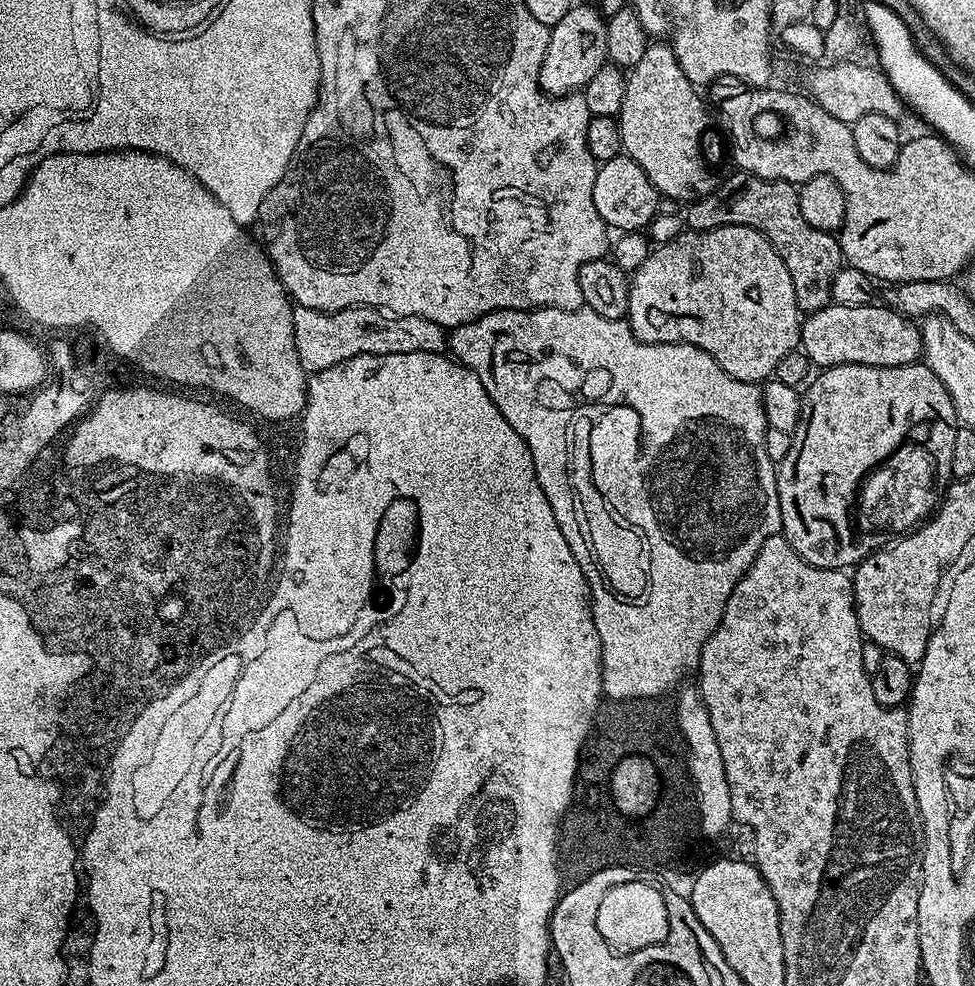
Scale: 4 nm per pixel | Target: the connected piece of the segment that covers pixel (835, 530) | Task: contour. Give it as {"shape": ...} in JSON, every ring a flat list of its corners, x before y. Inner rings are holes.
{"shape":[[923,362,897,368,839,364,833,368,823,369,819,375,816,381,813,379,803,389,800,417,796,428,791,433,790,450,787,451,786,458,782,458,776,470,778,506,782,510,782,534,806,562,819,568,848,570,872,555,873,552,885,547,889,542,913,531,924,518,924,504,920,502,918,506,918,502,912,502,912,520,900,520,900,500,884,496,884,500,872,514,872,524,870,524,872,530,866,528,862,522,864,494,866,494,868,484,884,466,890,464,892,458,900,454,900,432,904,434,908,432,900,428,916,426,916,422,936,426,932,430,932,436,938,438,938,444,932,444,930,450,936,450,942,462,942,470,946,470,946,462,950,462,950,454,954,454,954,434,958,421,954,402,946,386,942,386,934,370,930,370],[852,478,856,478,856,486,850,484],[884,514,890,518,886,526,880,524,880,518]]}

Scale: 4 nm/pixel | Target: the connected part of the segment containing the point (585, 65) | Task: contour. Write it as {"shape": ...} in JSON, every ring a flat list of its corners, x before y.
{"shape":[[577,3,564,17,551,25,550,42,540,67,540,88,545,96,570,96,579,93,602,70,607,61,606,20,599,7]]}

